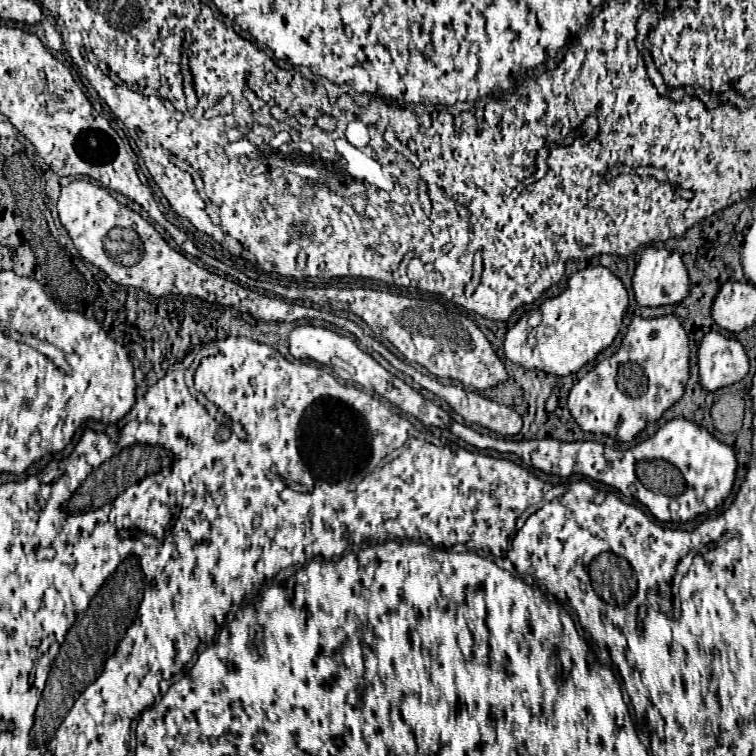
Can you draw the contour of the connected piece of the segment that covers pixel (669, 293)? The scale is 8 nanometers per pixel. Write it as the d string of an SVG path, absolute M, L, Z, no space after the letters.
M649 247L643 251L635 275L633 275L633 291L639 305L645 307L661 307L661 305L675 305L681 303L689 295L689 273L679 257L679 253L667 249Z

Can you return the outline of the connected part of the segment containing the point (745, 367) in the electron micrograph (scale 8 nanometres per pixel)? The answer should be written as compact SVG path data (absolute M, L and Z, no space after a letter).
M707 333L699 345L699 377L707 391L733 385L749 373L749 357L737 339Z

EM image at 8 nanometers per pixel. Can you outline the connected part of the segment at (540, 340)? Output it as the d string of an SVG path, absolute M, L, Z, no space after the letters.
M597 265L597 267L587 267L583 271L577 271L571 275L567 289L559 297L545 301L543 319L541 319L539 327L527 325L527 319L521 317L507 331L505 355L507 355L507 359L511 359L513 363L517 363L525 369L537 369L537 371L545 371L545 373L553 373L553 375L561 375L561 377L577 373L585 363L593 361L601 351L605 351L615 341L617 333L621 331L627 305L629 305L629 293L623 287L623 283L609 269Z

